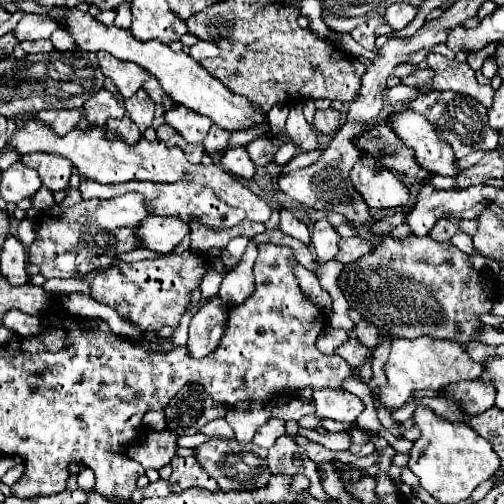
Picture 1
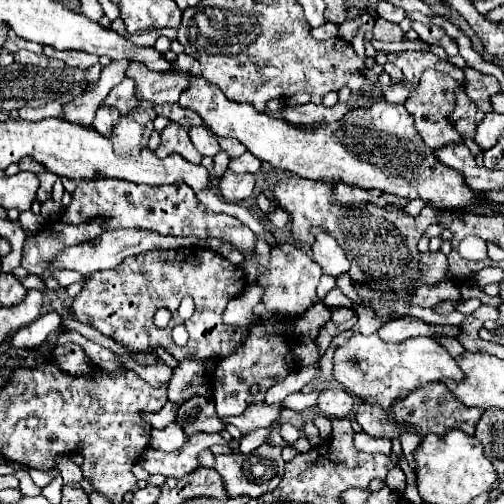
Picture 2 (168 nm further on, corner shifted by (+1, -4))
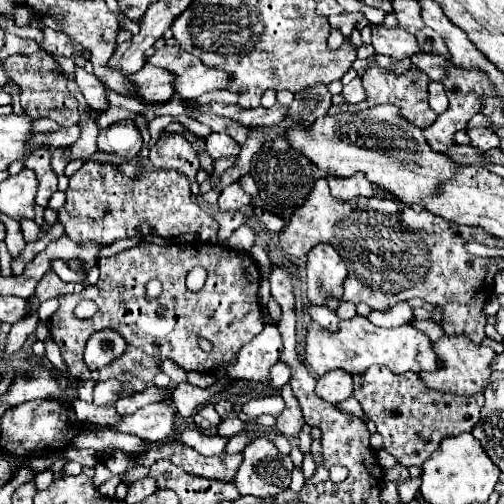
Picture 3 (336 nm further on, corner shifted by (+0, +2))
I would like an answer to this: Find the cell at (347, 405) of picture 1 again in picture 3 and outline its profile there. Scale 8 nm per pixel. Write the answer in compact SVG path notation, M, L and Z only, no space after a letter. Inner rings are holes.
M341 369L331 371L317 381L315 393L327 403L339 403L343 399L349 399L353 393L353 377Z

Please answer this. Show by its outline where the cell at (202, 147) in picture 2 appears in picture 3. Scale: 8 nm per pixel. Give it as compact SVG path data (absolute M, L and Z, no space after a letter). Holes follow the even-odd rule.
M211 133L211 135L205 139L205 147L207 147L207 153L209 153L213 159L239 155L239 143L237 143L233 137L229 137L227 133Z

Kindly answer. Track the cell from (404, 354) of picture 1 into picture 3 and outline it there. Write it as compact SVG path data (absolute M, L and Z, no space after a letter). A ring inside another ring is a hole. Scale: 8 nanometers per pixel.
M355 315L349 321L341 321L339 331L327 333L317 323L311 321L307 333L307 351L305 351L305 365L315 377L323 377L333 369L343 369L351 375L365 373L371 365L387 365L393 373L407 373L407 371L437 371L439 361L433 353L431 339L417 331L413 325L403 325L395 329L383 329L373 325L367 317Z

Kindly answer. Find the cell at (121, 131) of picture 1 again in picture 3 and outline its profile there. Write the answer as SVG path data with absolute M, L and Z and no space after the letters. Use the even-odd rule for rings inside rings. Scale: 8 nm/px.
M75 67L75 81L87 101L87 105L91 107L91 111L95 111L97 115L101 115L107 107L109 107L109 87L105 85L105 81L101 81L99 77L95 77L93 73L87 73L83 67Z

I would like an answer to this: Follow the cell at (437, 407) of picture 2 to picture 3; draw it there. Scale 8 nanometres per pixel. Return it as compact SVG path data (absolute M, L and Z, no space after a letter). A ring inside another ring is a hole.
M371 367L363 375L355 375L353 397L383 435L383 449L397 457L405 467L421 467L445 437L471 431L479 421L479 411L483 407L483 395L457 397L453 393L441 393L425 387L417 373L395 375L385 367Z

